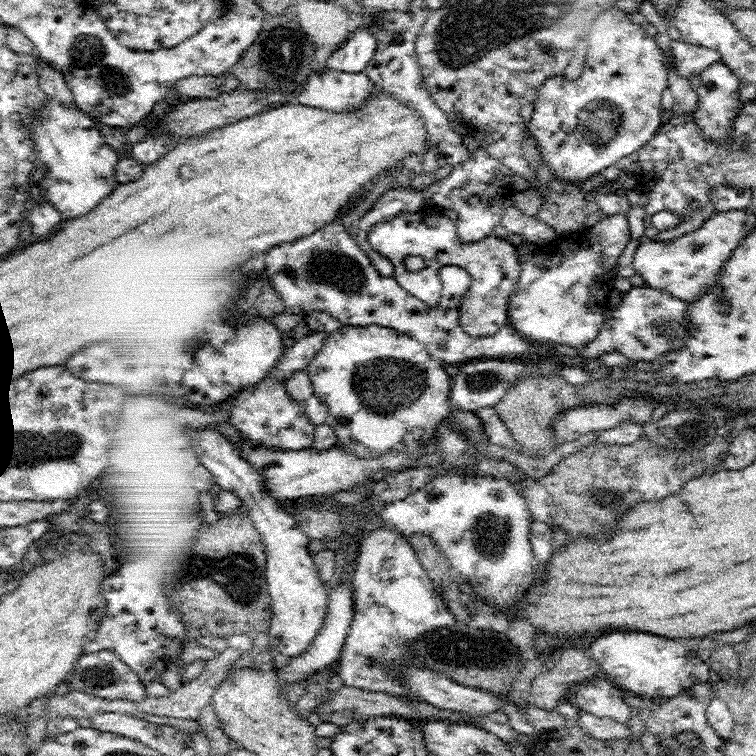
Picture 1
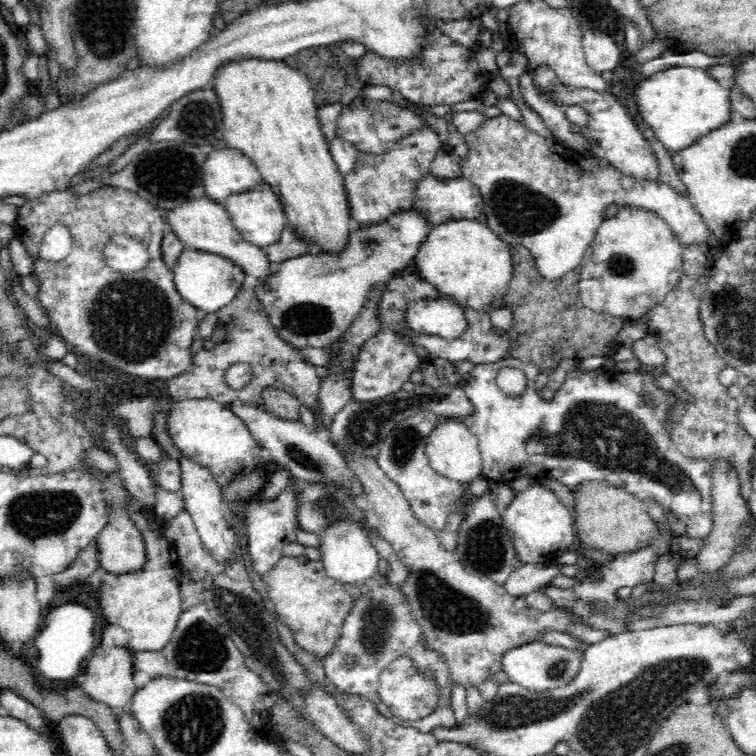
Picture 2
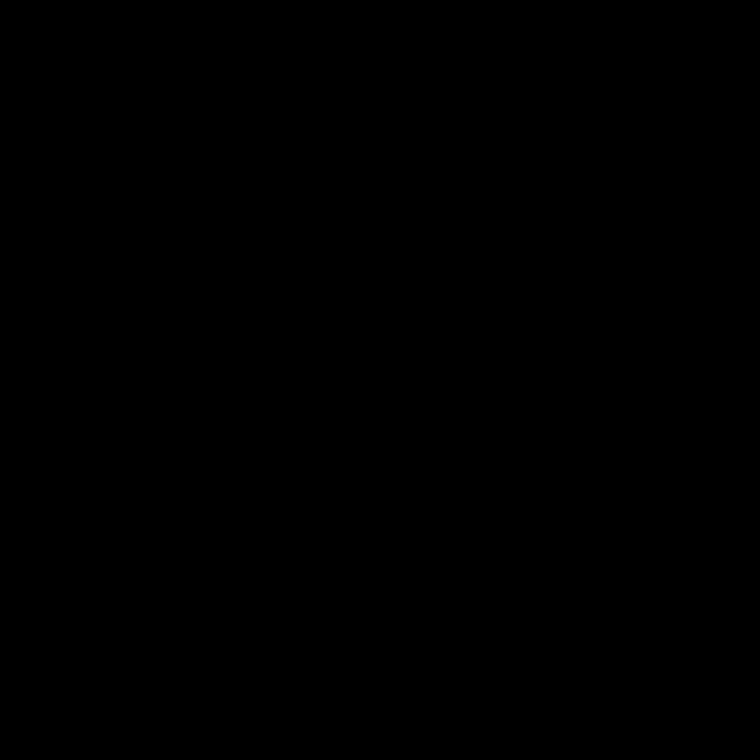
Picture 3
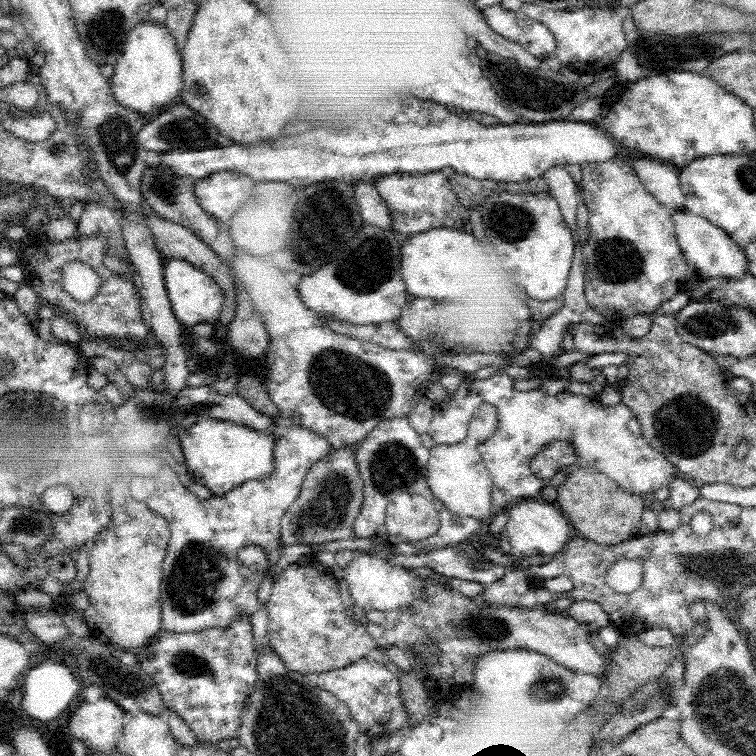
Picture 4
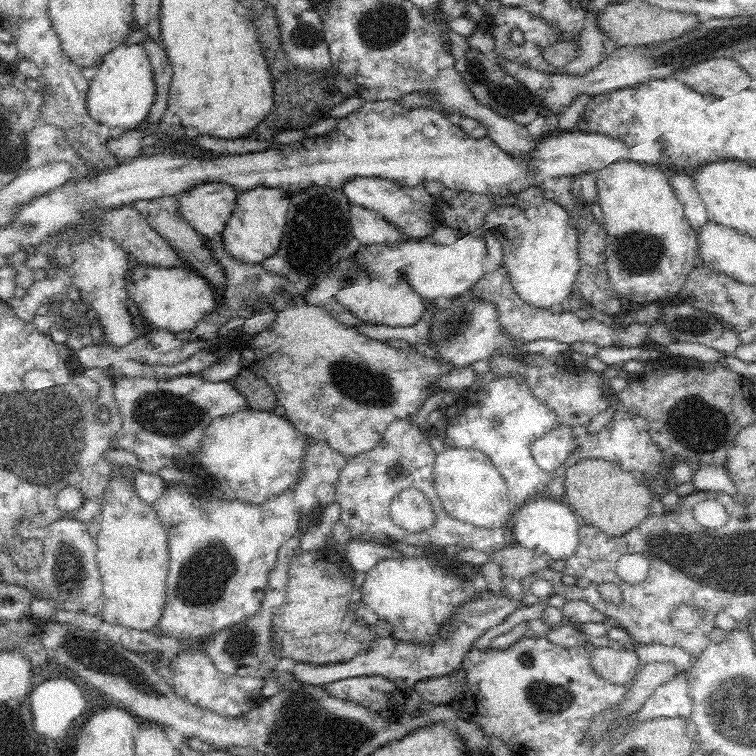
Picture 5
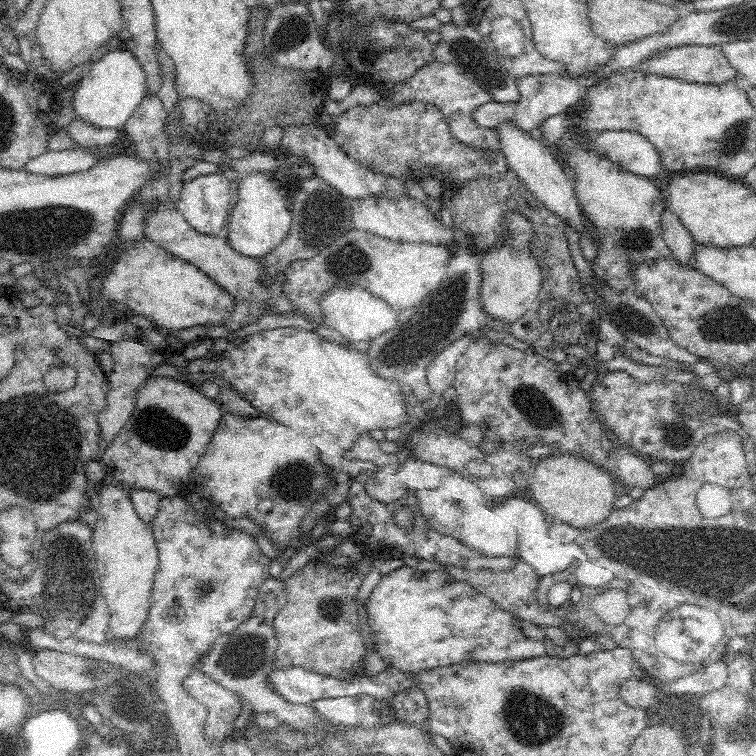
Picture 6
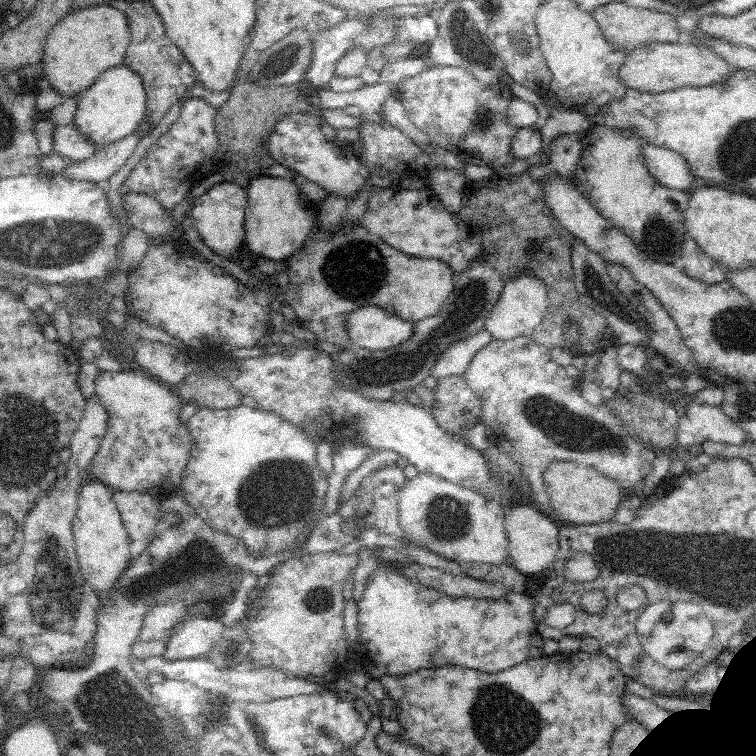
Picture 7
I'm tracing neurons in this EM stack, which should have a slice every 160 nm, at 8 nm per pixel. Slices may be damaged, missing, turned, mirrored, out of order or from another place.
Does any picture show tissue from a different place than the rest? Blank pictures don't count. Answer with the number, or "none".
1

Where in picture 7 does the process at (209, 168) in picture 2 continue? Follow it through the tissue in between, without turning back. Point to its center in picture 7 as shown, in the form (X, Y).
(219, 215)

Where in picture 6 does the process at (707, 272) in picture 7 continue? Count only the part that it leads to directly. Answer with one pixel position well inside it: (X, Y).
(681, 242)

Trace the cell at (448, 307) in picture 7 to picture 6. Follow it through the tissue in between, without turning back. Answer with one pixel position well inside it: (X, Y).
(456, 308)

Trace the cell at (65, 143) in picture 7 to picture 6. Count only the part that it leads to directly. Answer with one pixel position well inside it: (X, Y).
(87, 136)

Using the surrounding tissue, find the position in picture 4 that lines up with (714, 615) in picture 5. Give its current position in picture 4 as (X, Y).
(701, 621)

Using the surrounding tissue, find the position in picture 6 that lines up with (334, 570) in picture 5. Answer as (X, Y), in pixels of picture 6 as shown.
(335, 581)

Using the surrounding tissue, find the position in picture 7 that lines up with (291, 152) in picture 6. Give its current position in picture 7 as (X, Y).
(305, 157)

